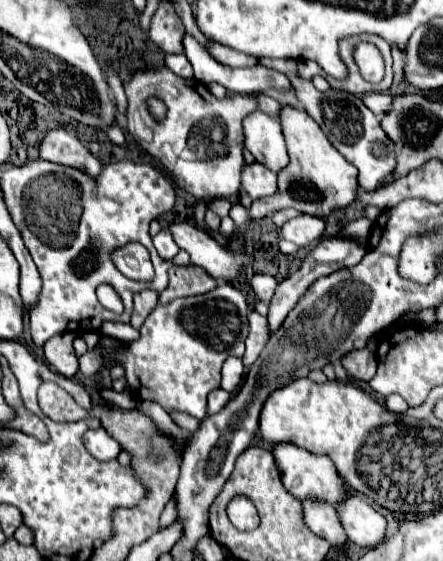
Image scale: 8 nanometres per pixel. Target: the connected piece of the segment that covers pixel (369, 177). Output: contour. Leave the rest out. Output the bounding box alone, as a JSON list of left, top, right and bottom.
[259,57,395,191]

